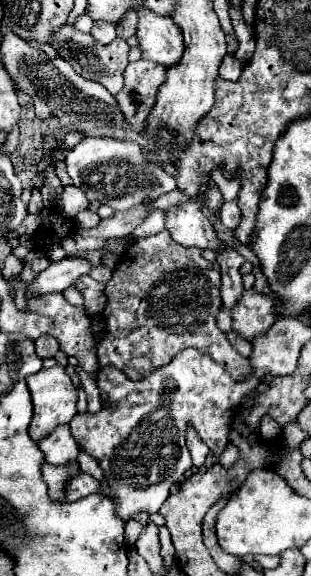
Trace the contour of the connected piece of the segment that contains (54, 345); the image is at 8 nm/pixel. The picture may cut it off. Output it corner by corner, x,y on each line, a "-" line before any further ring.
44,334
44,336
40,336
38,340
36,340
36,354
38,354
38,358
52,358
52,356
56,356
56,352
58,352
58,342
50,336
50,334

